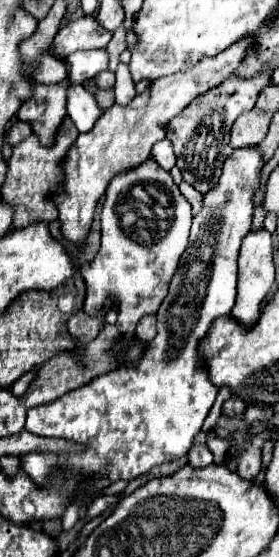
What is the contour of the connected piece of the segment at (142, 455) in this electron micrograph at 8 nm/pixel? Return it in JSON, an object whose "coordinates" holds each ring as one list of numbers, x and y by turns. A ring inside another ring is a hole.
{"coordinates":[[257,148,233,150,219,184,203,196,203,210,191,224,189,250,157,312,157,336,147,344,139,362,97,376,81,388,29,410,25,430,83,446,83,450,71,452,27,452,21,468,39,488,59,472,77,476,79,484,71,504,83,504,117,480,143,476,151,468,187,454,217,398,217,386,209,380,199,346,211,324,227,316,235,304,237,250,251,230,253,194,259,188,261,168]]}

